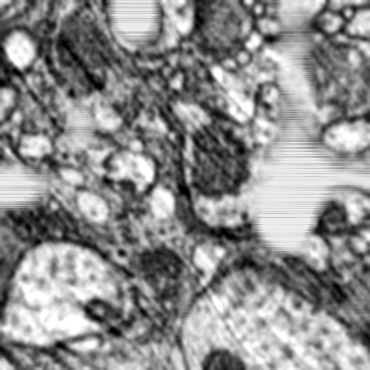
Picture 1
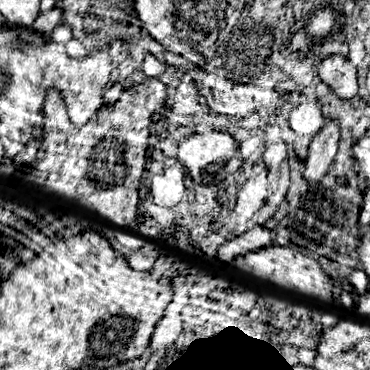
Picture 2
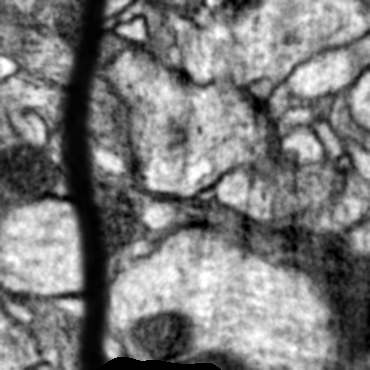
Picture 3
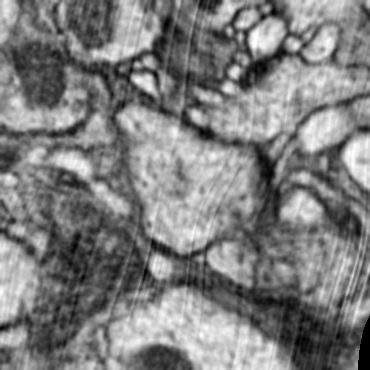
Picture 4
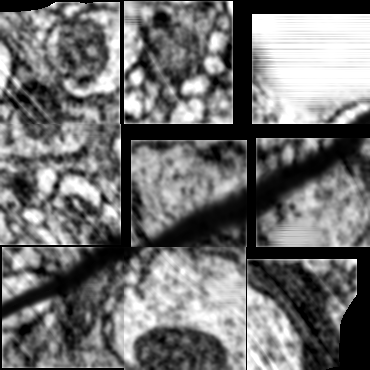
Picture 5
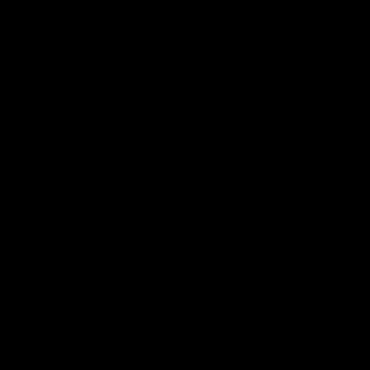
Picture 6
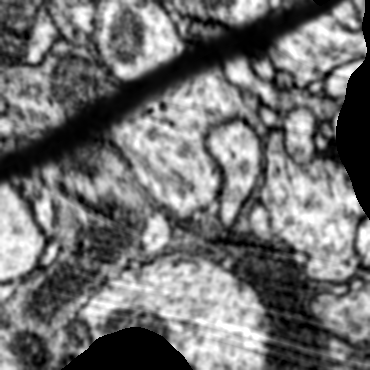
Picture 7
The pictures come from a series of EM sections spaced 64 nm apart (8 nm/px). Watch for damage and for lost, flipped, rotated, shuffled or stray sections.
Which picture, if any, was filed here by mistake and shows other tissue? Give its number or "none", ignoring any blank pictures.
none

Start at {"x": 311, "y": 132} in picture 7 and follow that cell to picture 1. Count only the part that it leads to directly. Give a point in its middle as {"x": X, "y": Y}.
{"x": 341, "y": 208}

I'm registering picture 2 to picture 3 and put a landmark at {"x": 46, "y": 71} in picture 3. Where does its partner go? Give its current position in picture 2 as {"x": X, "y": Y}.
{"x": 293, "y": 86}

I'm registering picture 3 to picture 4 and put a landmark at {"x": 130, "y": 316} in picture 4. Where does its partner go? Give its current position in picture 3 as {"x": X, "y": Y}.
{"x": 117, "y": 282}

